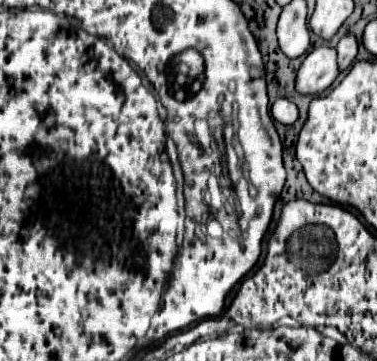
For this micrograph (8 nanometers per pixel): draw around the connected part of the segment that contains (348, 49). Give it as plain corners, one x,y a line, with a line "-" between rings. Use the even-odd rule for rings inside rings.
346,33
346,35
340,39
340,43
338,43
338,47
336,47
340,71
344,71
346,67
352,65
354,57
356,57
356,53
358,53
358,45
360,45
360,43
358,43
358,39
356,39
352,33

